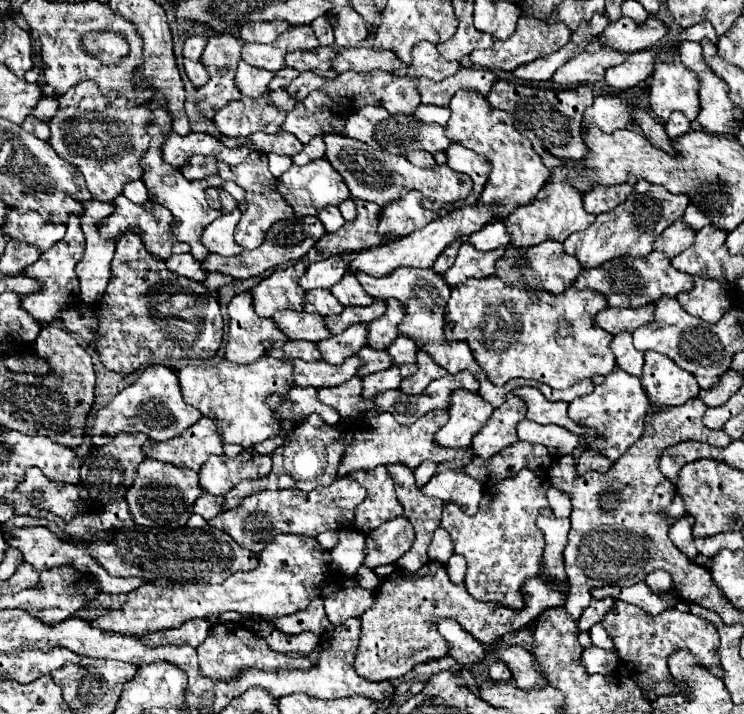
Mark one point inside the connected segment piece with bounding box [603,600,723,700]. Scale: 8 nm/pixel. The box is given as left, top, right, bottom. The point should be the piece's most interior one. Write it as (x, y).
(643, 642)

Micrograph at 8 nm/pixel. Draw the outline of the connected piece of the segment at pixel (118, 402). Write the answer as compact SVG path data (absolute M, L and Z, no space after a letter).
M147 366L137 382L123 388L109 404L101 406L93 416L93 426L89 432L91 444L103 446L119 432L143 432L153 440L169 440L179 436L185 428L193 426L201 418L197 408L183 402L177 374L167 366Z

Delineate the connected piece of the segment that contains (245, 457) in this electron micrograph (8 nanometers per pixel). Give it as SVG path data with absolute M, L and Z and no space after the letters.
M253 448L243 450L239 456L209 456L199 470L199 484L209 494L225 494L245 478L263 478L271 472L271 456L259 454Z

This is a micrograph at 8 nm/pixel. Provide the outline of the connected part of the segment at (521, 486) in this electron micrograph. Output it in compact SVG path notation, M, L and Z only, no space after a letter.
M525 468L517 476L499 482L489 498L489 504L483 506L475 516L467 516L461 508L457 508L457 504L443 506L441 528L449 532L453 552L467 560L465 588L473 598L501 604L511 610L523 608L523 582L529 578L541 578L545 568L545 540L541 530L535 526L535 520L537 516L553 516L545 494L547 486L547 480Z

